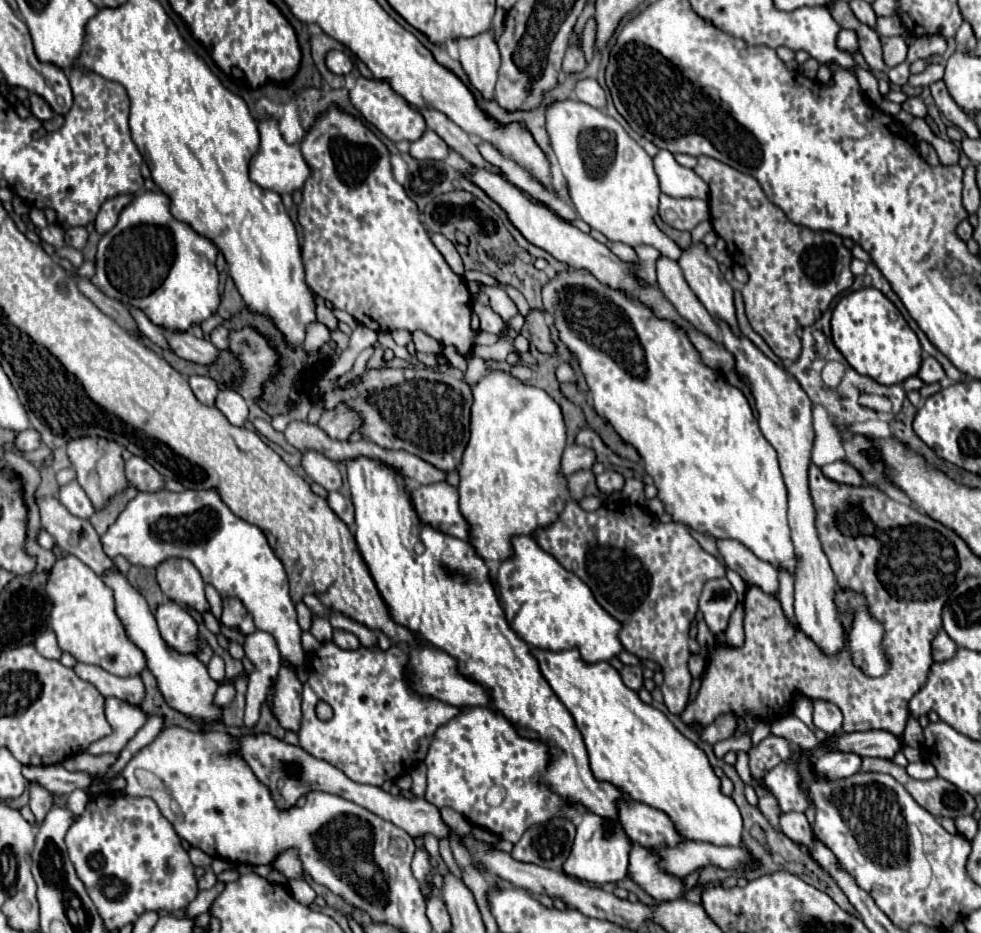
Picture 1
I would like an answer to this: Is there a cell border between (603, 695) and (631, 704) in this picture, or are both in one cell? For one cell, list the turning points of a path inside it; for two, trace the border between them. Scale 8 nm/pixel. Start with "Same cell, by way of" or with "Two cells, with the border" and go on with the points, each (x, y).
Same cell, by way of (617, 695)

